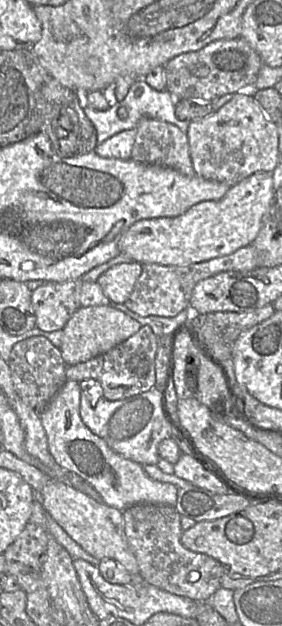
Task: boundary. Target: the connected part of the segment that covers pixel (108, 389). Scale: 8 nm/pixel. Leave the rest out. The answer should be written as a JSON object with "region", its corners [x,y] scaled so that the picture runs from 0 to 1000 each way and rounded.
{"region":[[[511,519],[479,534],[397,558],[301,578],[238,585],[234,602],[273,610],[305,605],[348,607],[365,621],[365,634],[390,641],[465,634],[550,618],[557,554],[560,537],[532,521]]]}

